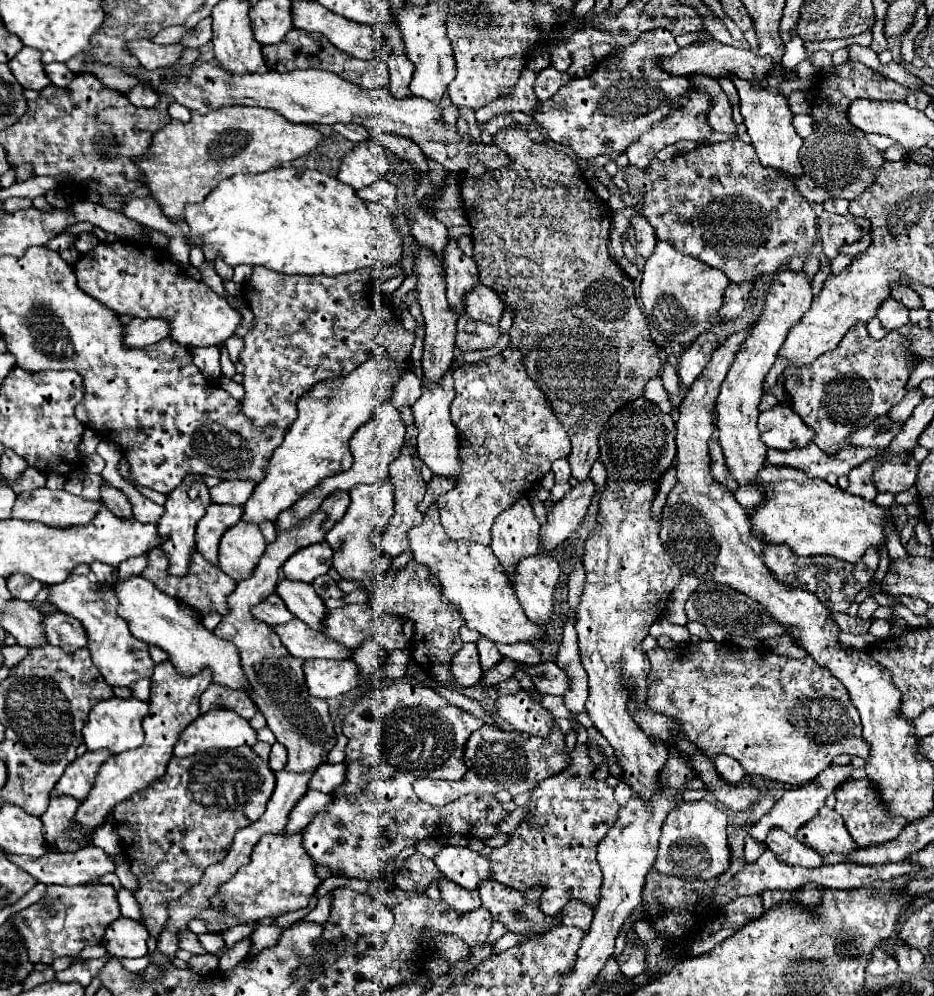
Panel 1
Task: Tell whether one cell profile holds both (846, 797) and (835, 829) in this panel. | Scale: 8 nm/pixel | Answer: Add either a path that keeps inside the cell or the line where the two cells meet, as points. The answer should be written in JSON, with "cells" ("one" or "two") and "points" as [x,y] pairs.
{"cells":"two","points":[[841,816],[841,818],[843,818],[844,820],[845,826],[847,827],[848,833],[851,835],[853,842],[855,842],[855,844],[858,847]]}

